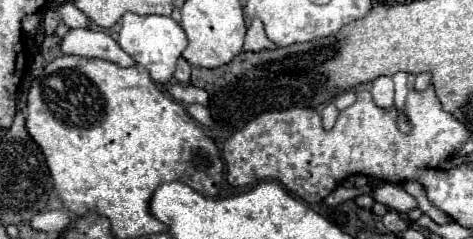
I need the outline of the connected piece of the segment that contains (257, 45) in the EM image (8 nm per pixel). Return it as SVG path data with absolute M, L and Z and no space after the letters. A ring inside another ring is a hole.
M252 20L250 28L246 32L244 52L260 52L260 50L274 50L276 44L270 42L264 34L264 24L260 20Z

